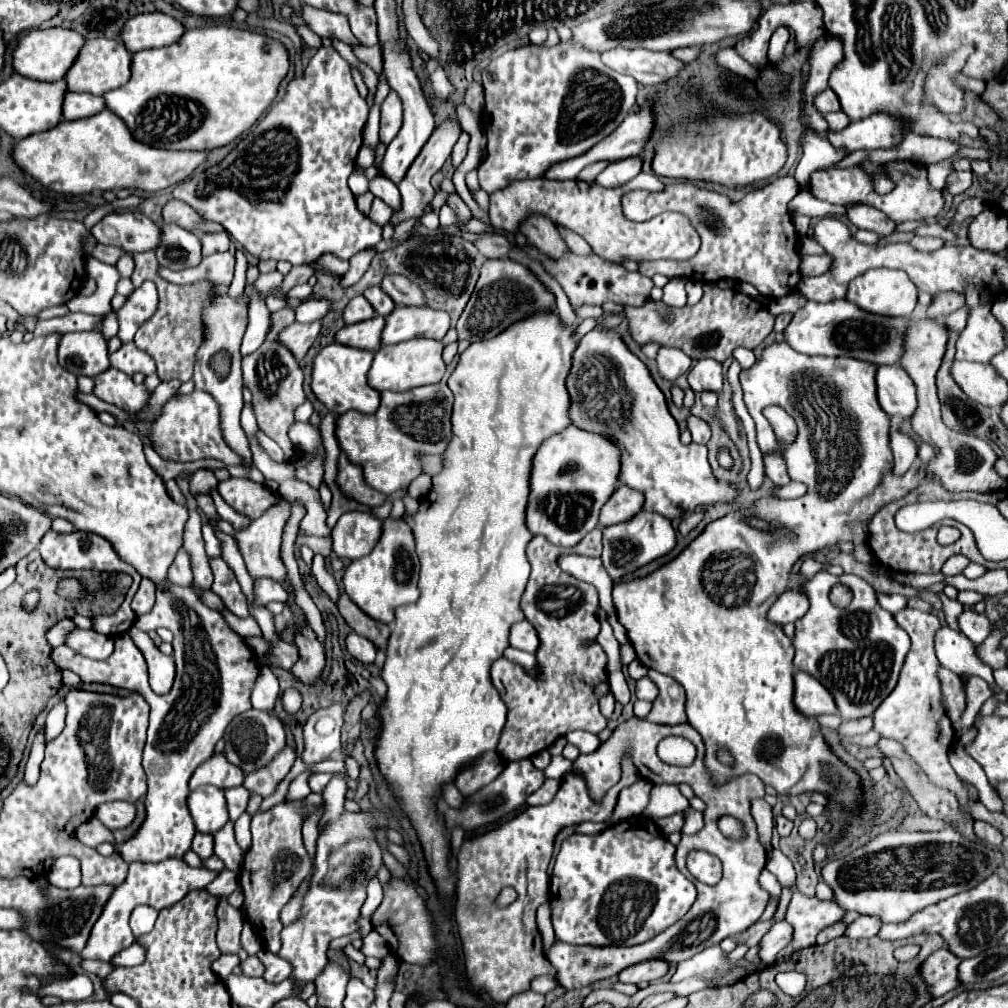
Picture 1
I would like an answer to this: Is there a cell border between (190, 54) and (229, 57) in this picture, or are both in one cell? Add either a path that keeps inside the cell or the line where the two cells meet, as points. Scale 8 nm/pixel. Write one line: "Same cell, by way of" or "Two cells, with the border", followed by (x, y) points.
Same cell, by way of (210, 56)

